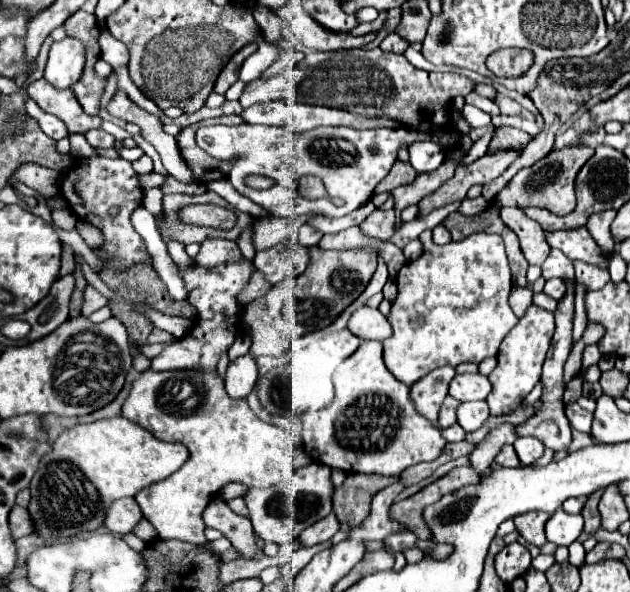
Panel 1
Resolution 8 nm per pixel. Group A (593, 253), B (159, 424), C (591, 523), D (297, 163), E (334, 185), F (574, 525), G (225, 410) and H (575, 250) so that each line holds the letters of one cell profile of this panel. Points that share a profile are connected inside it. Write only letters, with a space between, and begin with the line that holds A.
A H
B G
C
D E
F

